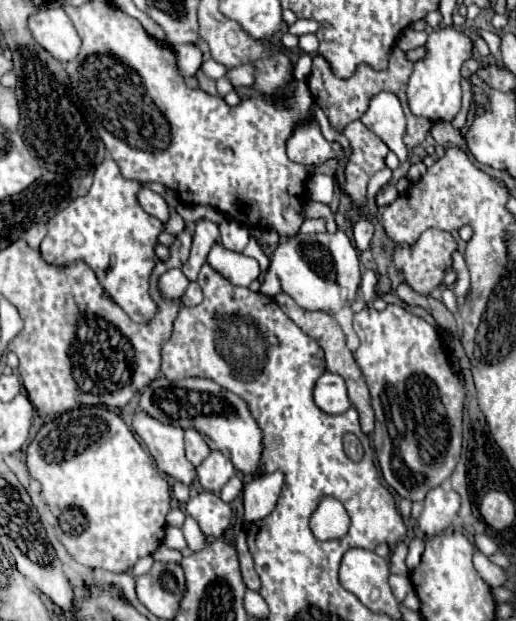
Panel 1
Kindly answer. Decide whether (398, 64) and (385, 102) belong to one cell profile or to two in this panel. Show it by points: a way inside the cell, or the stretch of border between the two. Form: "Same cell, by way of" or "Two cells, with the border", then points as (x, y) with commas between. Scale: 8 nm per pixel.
Two cells, with the border (361, 119), (369, 107), (371, 98), (381, 92), (392, 92), (395, 96), (399, 97), (402, 106)

